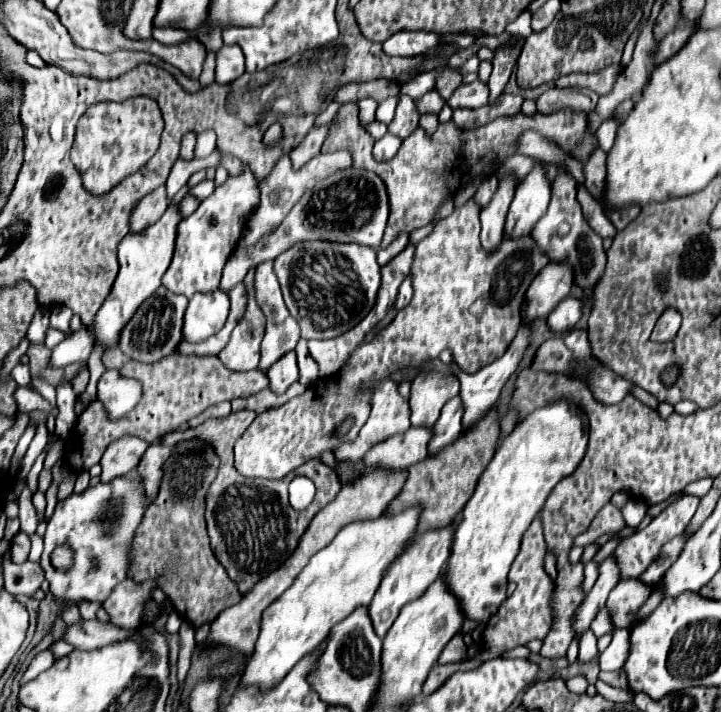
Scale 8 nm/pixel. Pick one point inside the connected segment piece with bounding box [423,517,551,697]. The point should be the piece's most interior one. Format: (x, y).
(526, 615)

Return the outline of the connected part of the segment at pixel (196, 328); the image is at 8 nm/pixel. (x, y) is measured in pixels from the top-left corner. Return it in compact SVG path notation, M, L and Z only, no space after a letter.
M223 289L195 293L185 313L183 335L187 341L203 341L217 333L229 315L229 297Z

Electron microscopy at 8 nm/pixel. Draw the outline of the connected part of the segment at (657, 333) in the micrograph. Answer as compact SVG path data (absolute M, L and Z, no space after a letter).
M667 307L661 317L659 317L659 321L655 323L653 339L655 341L669 341L669 339L673 339L677 329L679 329L679 325L681 325L679 313L673 307Z

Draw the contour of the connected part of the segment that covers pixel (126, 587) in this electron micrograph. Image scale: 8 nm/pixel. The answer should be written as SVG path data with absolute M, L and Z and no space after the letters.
M125 579L115 587L115 591L109 595L109 599L103 603L105 611L111 617L111 625L127 627L127 629L139 629L145 623L143 619L143 603L149 599L149 593L157 587L155 581L147 583L131 583L131 579Z

